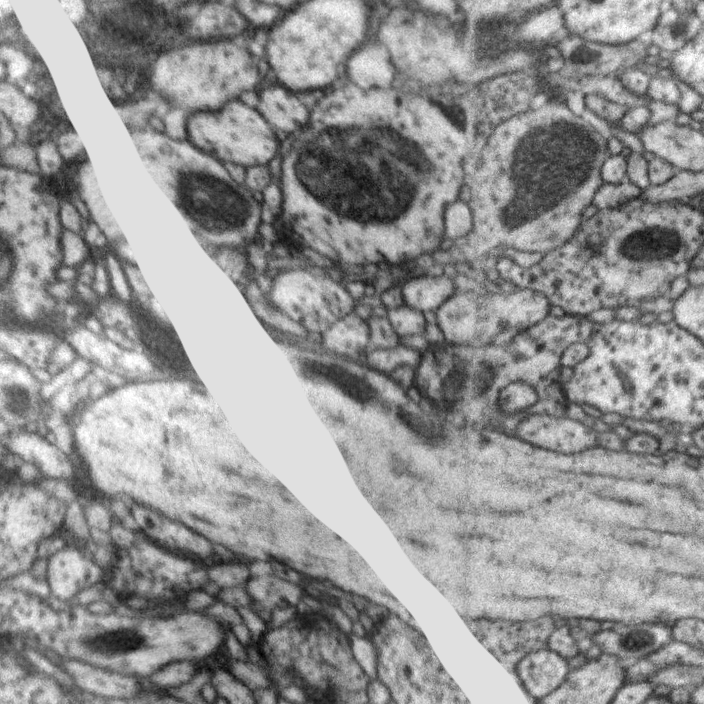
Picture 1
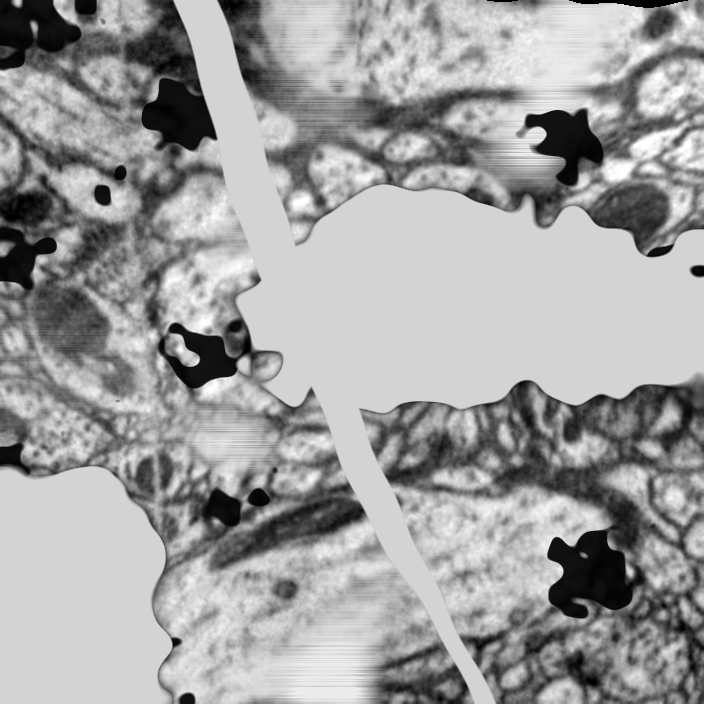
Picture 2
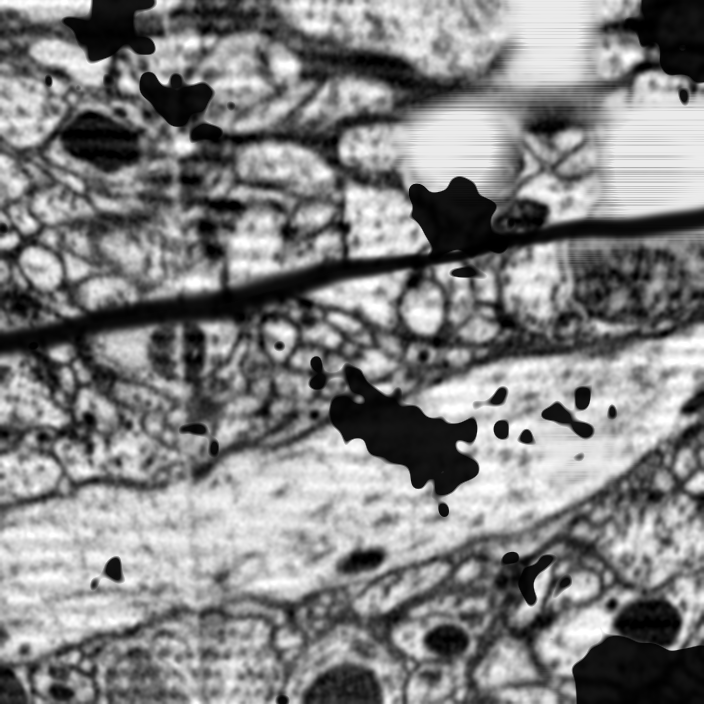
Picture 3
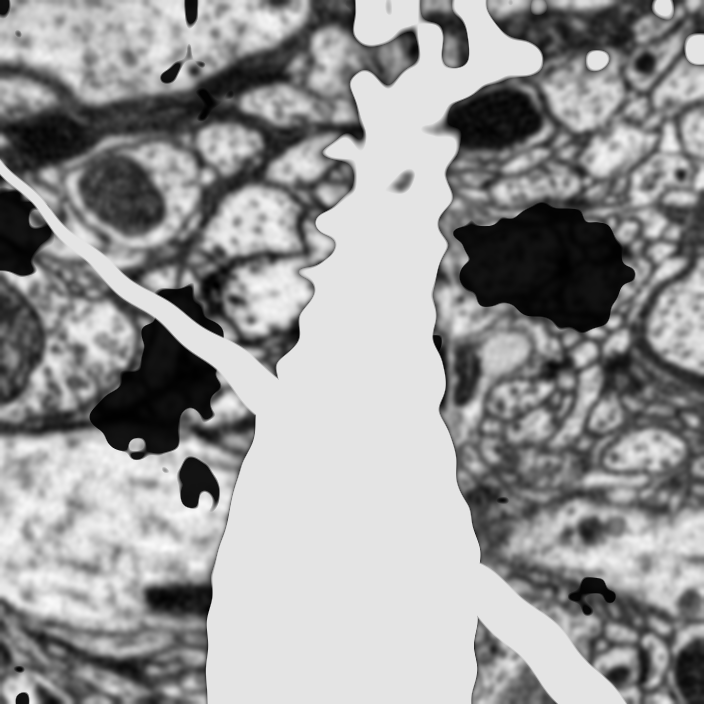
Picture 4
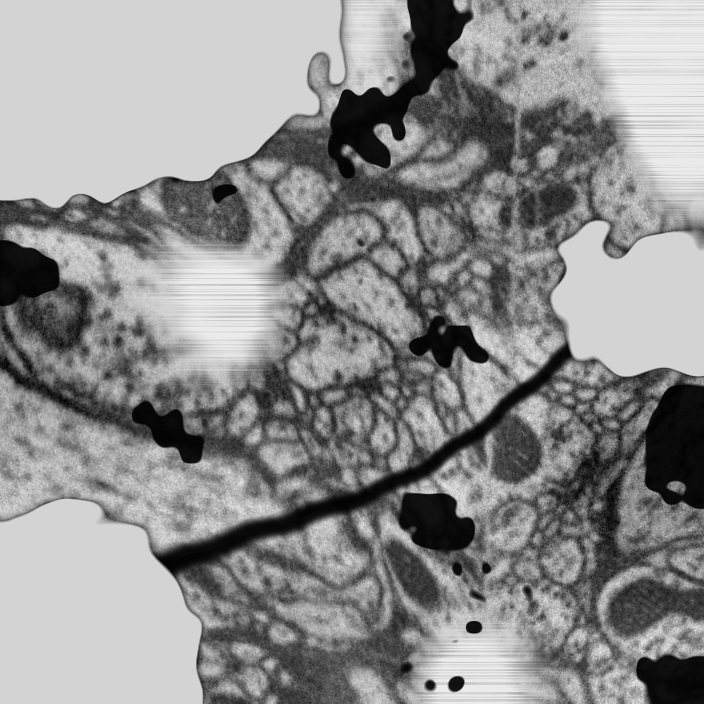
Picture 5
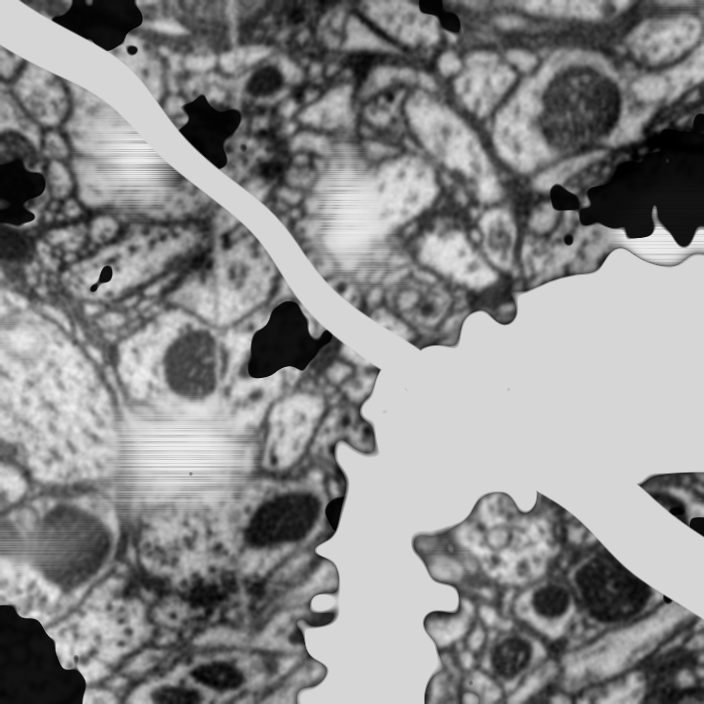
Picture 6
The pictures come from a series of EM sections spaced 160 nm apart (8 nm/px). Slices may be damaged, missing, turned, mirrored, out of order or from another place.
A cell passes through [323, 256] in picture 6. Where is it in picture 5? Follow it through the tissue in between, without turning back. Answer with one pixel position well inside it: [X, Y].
[444, 389]

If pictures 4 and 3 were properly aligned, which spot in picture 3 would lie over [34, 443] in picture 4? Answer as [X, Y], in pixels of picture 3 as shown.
[579, 358]

